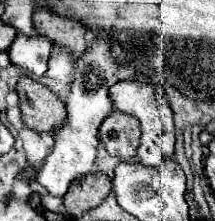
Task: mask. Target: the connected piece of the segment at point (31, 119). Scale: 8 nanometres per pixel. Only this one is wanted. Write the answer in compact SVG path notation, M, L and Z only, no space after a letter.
M21 78L17 84L17 94L27 128L35 132L55 134L55 128L63 126L67 120L65 104L47 86L29 78Z

